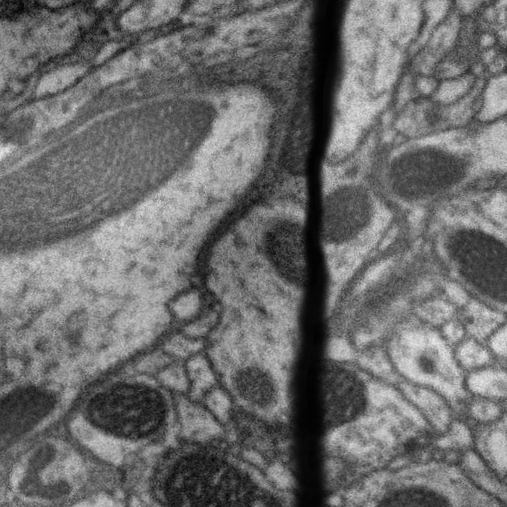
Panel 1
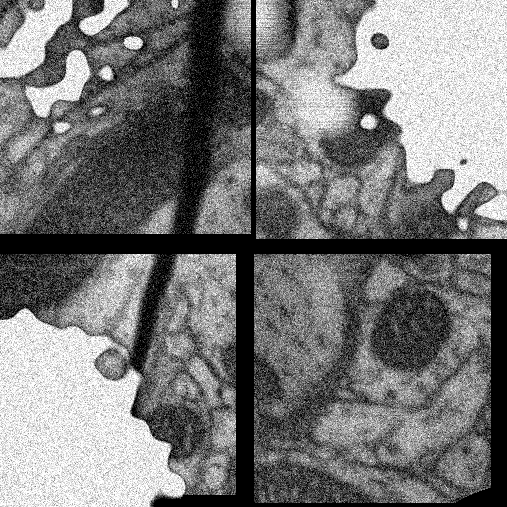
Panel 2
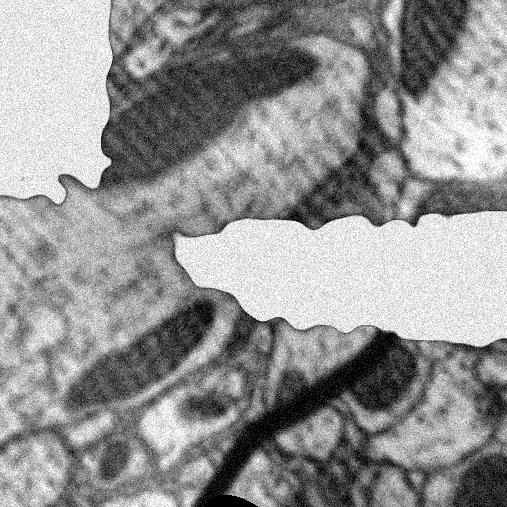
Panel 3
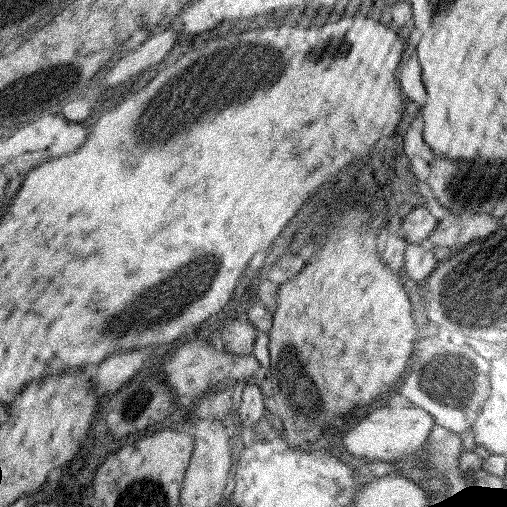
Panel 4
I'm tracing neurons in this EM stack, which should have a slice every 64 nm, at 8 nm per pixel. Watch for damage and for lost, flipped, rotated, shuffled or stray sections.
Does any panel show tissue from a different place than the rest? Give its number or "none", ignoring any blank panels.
none

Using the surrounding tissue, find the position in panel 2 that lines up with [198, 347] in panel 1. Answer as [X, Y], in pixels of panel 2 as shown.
[181, 346]

